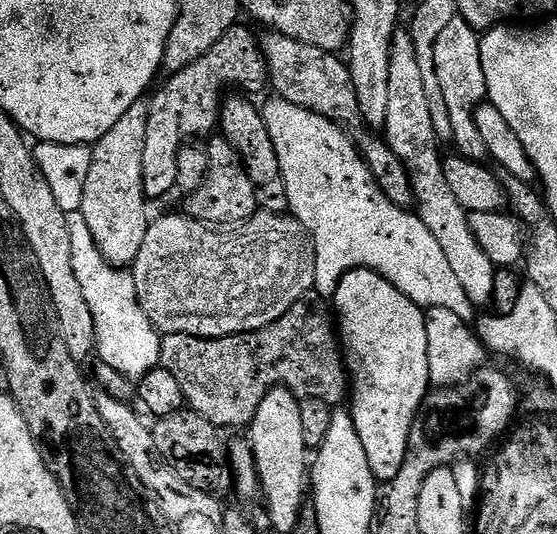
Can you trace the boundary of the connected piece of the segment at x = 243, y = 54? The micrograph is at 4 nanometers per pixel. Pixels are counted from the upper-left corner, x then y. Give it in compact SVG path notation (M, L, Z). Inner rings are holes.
M236 25L204 56L176 74L169 74L164 80L164 88L156 96L153 94L149 102L146 149L143 150L144 189L147 198L152 201L177 190L181 147L189 141L203 140L203 135L211 136L217 130L222 102L220 91L227 87L236 87L232 89L244 93L262 90L269 82L268 63L264 60L261 40L255 39L242 25Z

